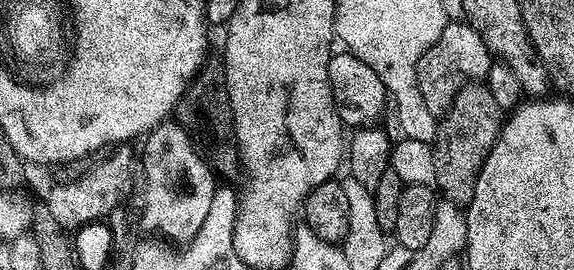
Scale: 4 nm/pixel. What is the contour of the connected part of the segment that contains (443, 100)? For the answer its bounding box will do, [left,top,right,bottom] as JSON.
[418,22,491,117]

